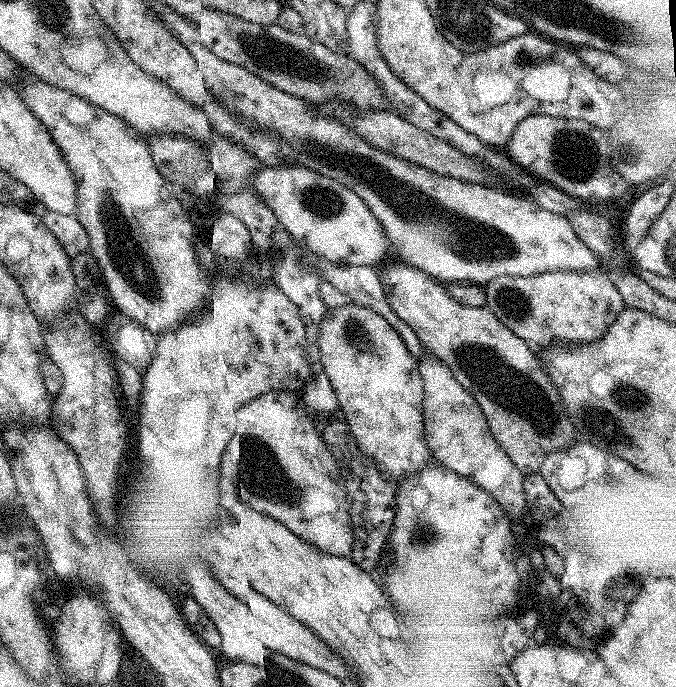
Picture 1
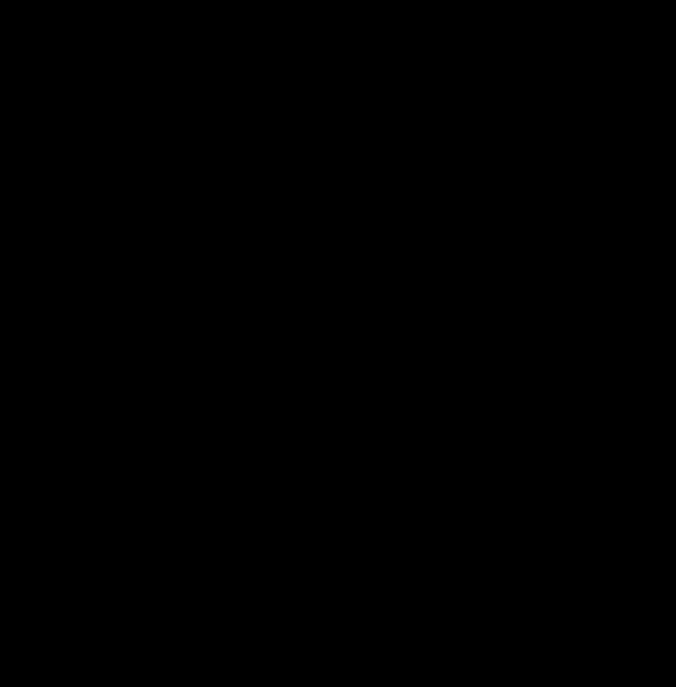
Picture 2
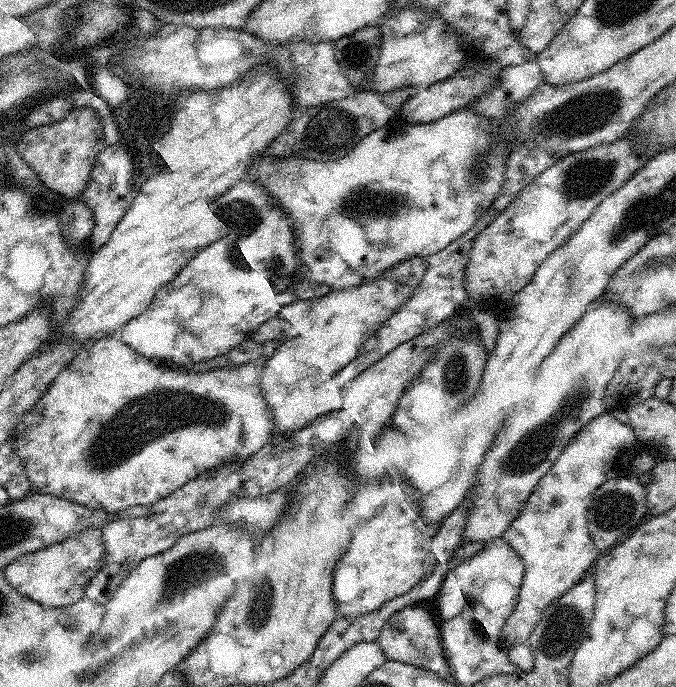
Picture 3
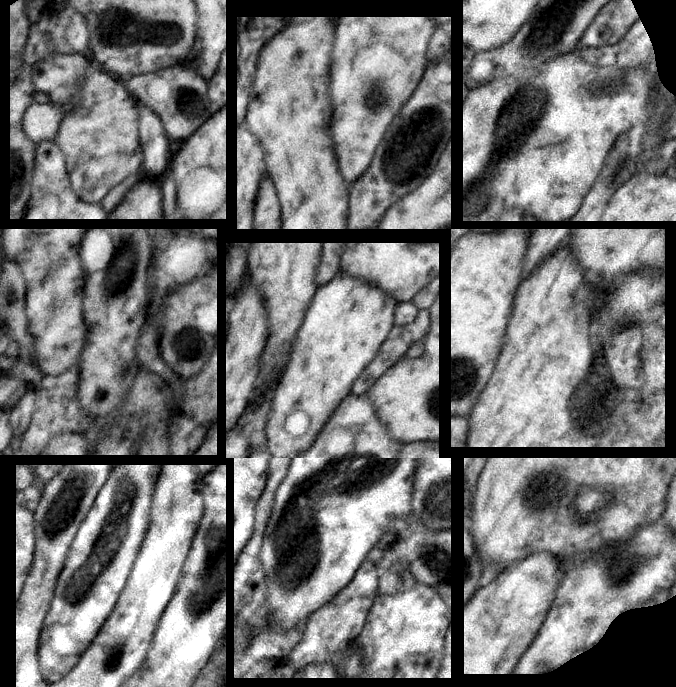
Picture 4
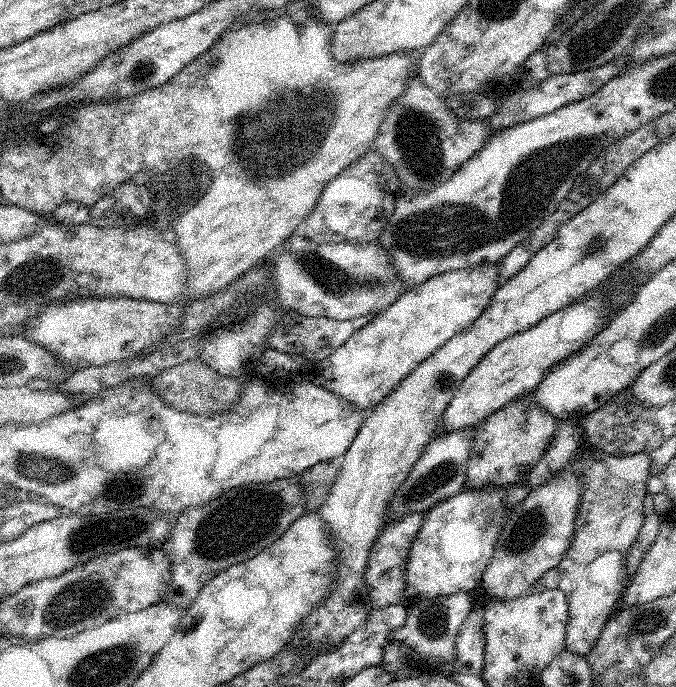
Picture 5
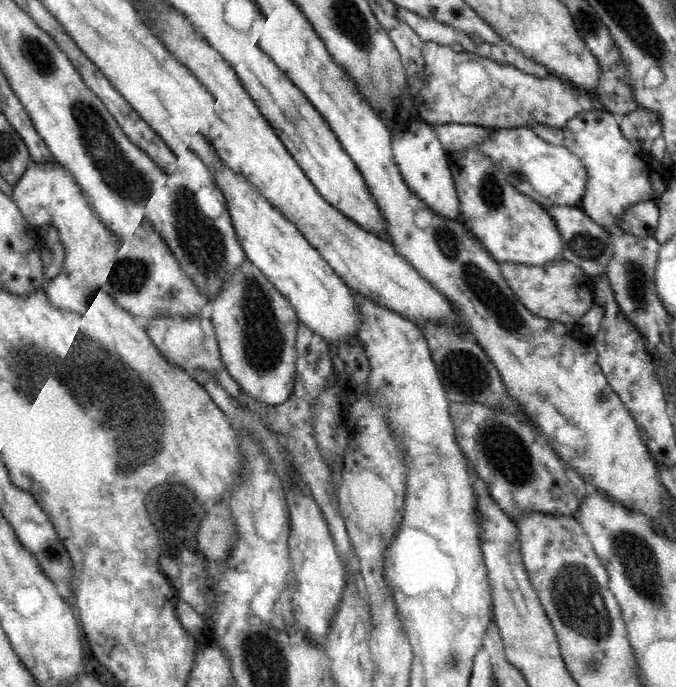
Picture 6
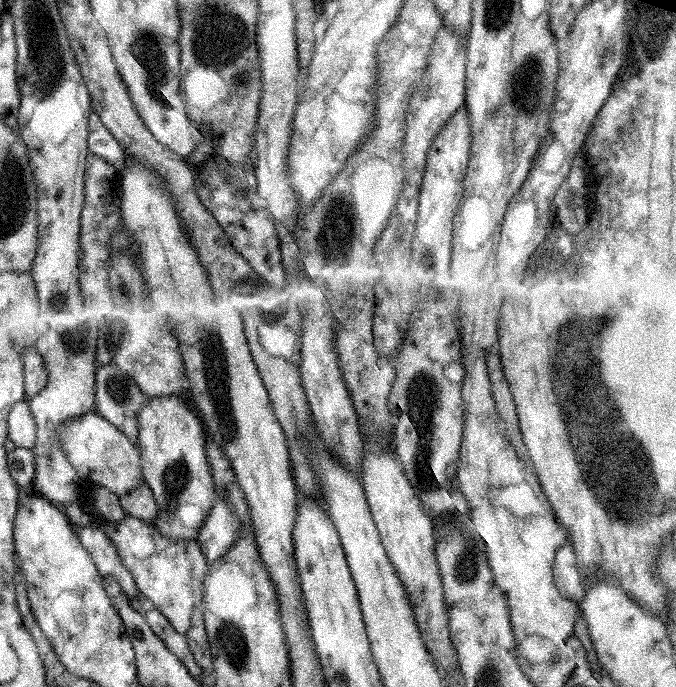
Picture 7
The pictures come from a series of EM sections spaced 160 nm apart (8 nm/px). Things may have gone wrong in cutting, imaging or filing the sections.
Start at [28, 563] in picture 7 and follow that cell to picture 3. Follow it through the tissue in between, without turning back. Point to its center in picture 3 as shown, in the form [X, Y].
[672, 482]

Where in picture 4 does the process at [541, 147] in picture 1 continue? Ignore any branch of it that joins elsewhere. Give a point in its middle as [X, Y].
[97, 134]

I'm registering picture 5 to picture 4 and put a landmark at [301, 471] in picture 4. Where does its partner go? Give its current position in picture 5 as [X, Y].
[486, 255]

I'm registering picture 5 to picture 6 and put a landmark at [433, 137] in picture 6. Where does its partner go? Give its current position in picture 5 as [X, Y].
[558, 459]

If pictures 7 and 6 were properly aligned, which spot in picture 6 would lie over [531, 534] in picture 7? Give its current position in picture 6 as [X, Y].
[92, 268]

